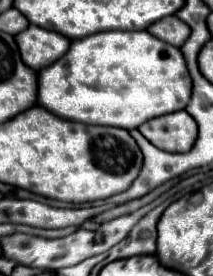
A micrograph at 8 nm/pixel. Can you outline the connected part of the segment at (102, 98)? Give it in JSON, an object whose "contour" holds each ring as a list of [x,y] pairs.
{"contour":[[[110,30],[74,40],[62,62],[54,62],[50,70],[40,70],[38,74],[42,74],[42,86],[38,86],[38,104],[48,106],[50,112],[64,116],[66,120],[76,120],[82,124],[122,126],[126,130],[132,130],[150,118],[186,108],[192,96],[192,82],[188,78],[188,66],[182,50],[158,40],[146,30]]]}

